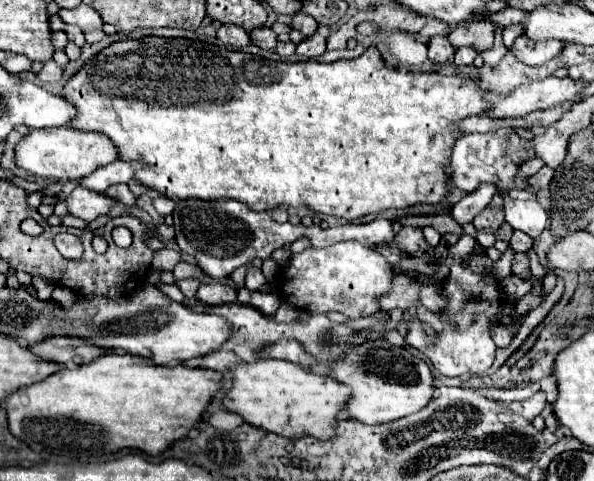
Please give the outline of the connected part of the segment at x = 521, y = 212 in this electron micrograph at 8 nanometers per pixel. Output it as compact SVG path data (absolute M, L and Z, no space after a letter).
M505 196L505 220L513 230L537 238L547 226L547 212L537 200L511 200Z

